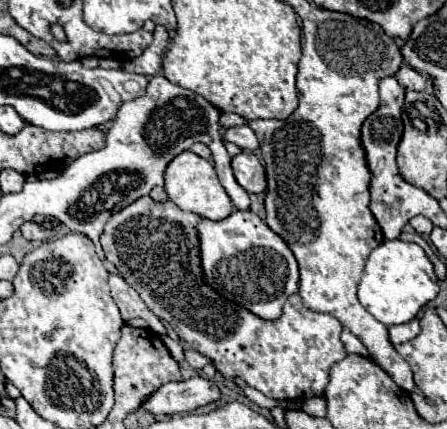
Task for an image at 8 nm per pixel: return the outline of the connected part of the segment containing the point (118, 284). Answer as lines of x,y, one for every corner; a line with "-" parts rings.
117,274
109,276
109,288
111,288
111,296
117,302
123,320
131,320
131,318
143,318
147,320
149,328
155,334
165,334
165,326
161,324
161,320
143,304
141,296

